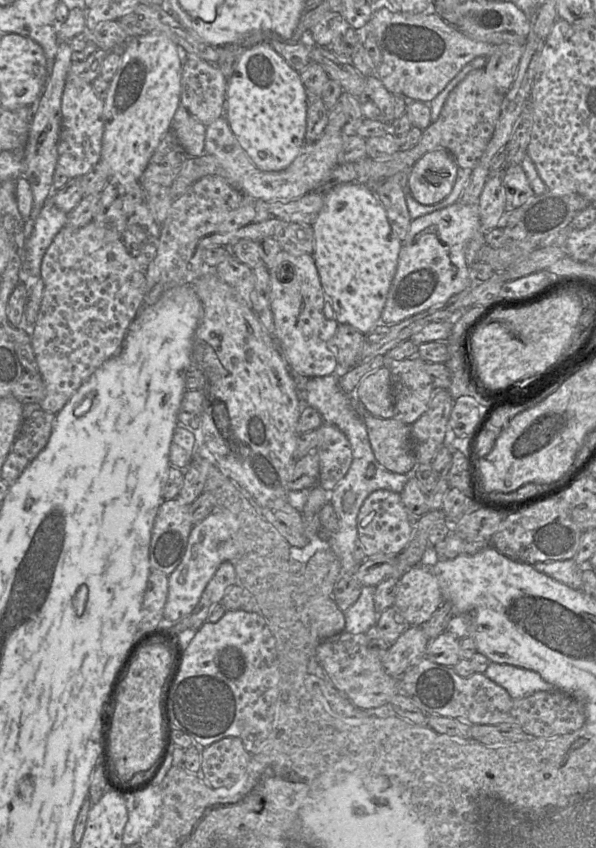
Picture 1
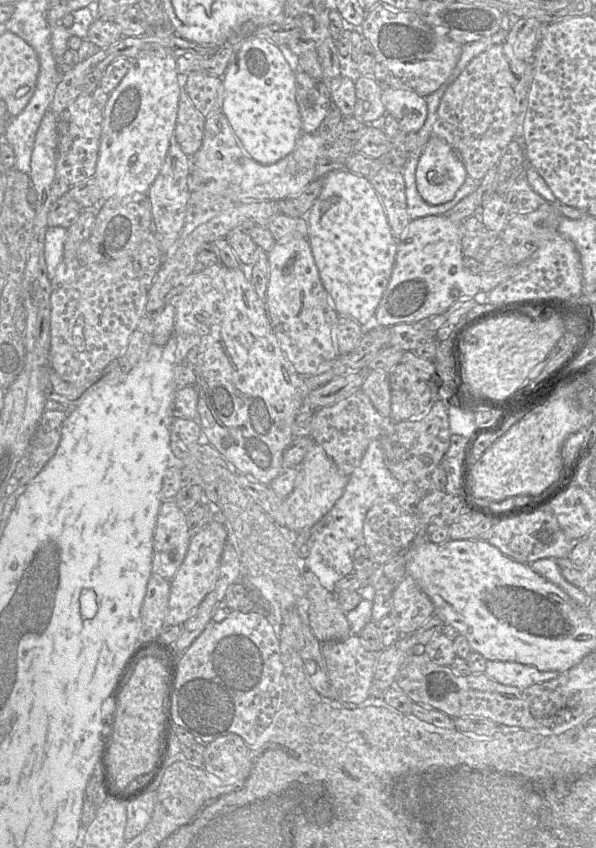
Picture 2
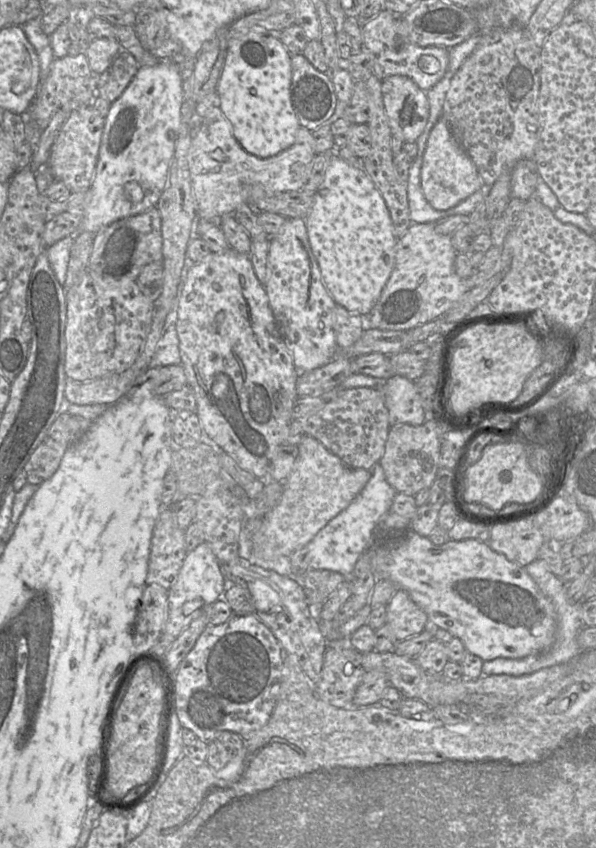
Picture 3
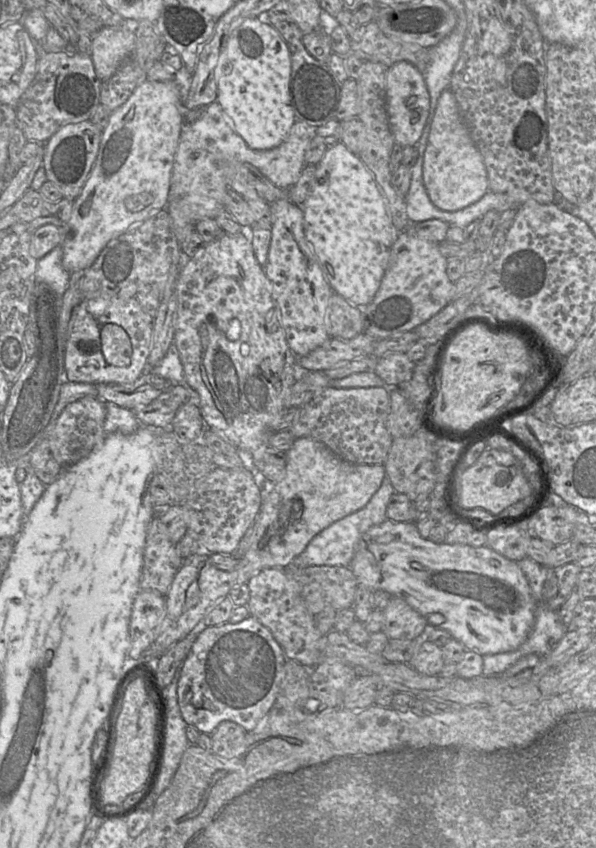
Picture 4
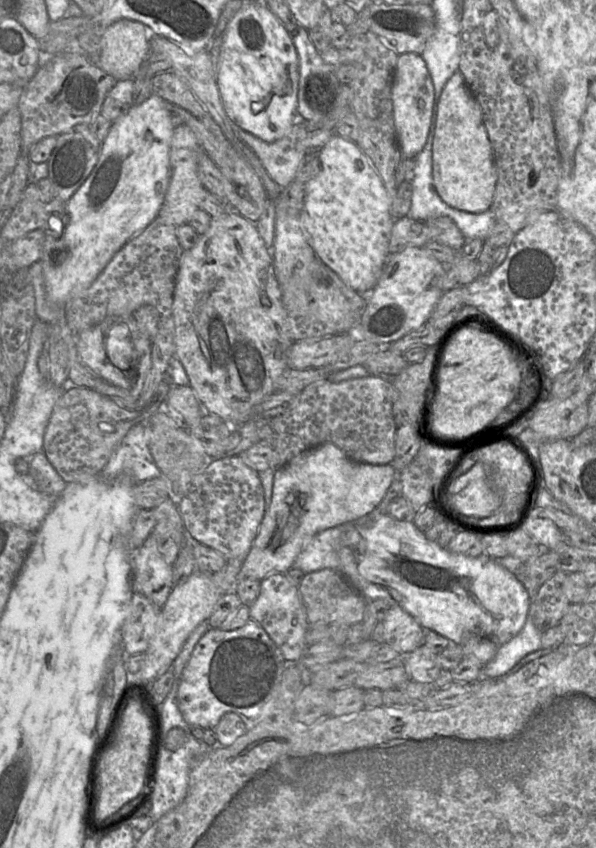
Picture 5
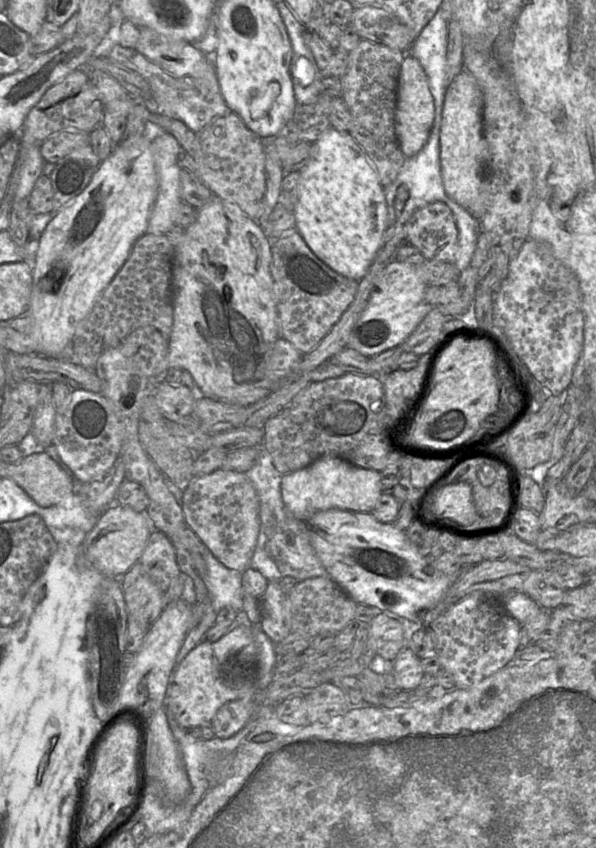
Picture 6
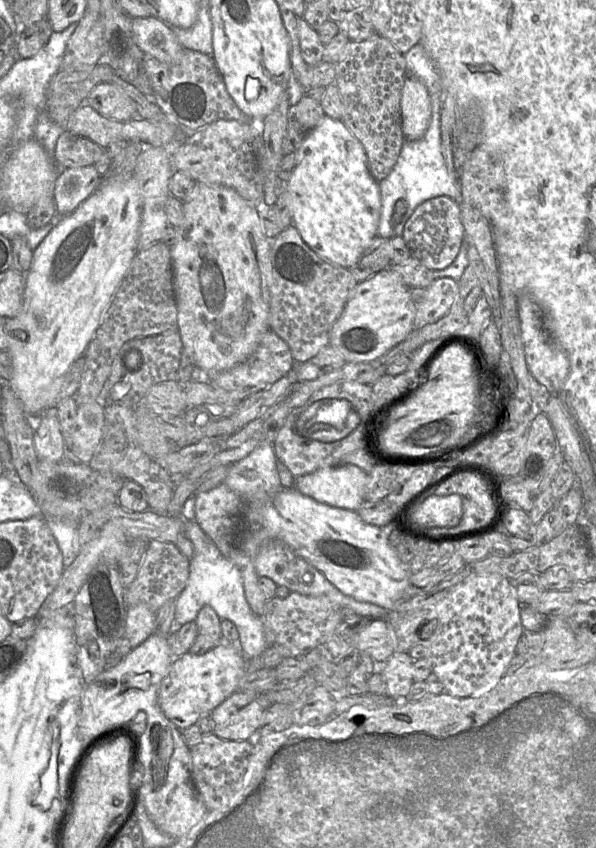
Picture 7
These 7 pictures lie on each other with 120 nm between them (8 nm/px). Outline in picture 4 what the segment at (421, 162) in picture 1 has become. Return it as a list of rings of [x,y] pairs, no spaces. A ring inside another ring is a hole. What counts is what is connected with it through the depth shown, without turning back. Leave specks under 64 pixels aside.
[[[450,88],[441,94],[430,126],[424,153],[423,183],[431,202],[444,211],[463,209],[490,190],[483,157],[471,138]]]

